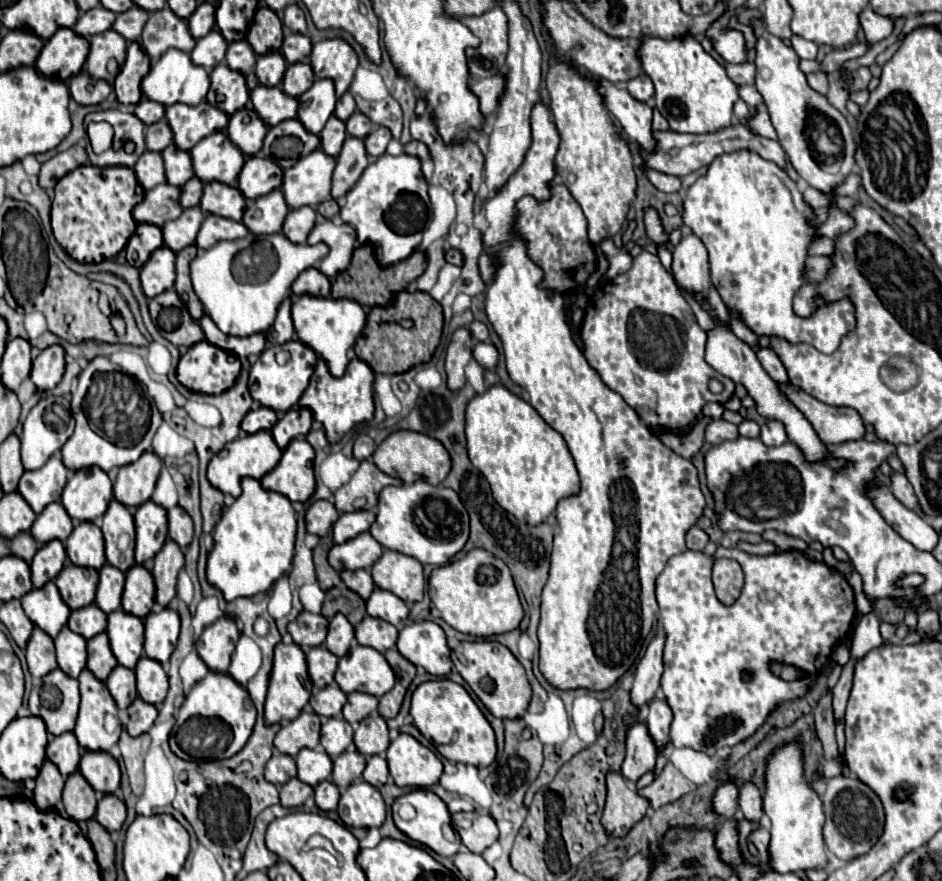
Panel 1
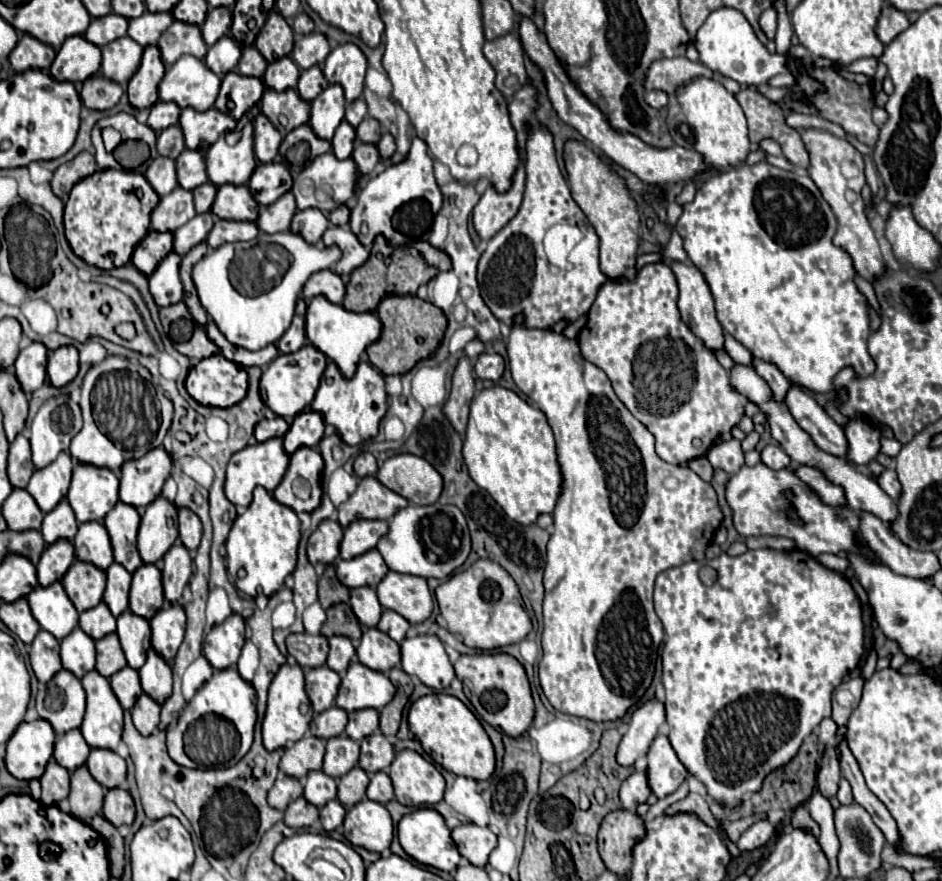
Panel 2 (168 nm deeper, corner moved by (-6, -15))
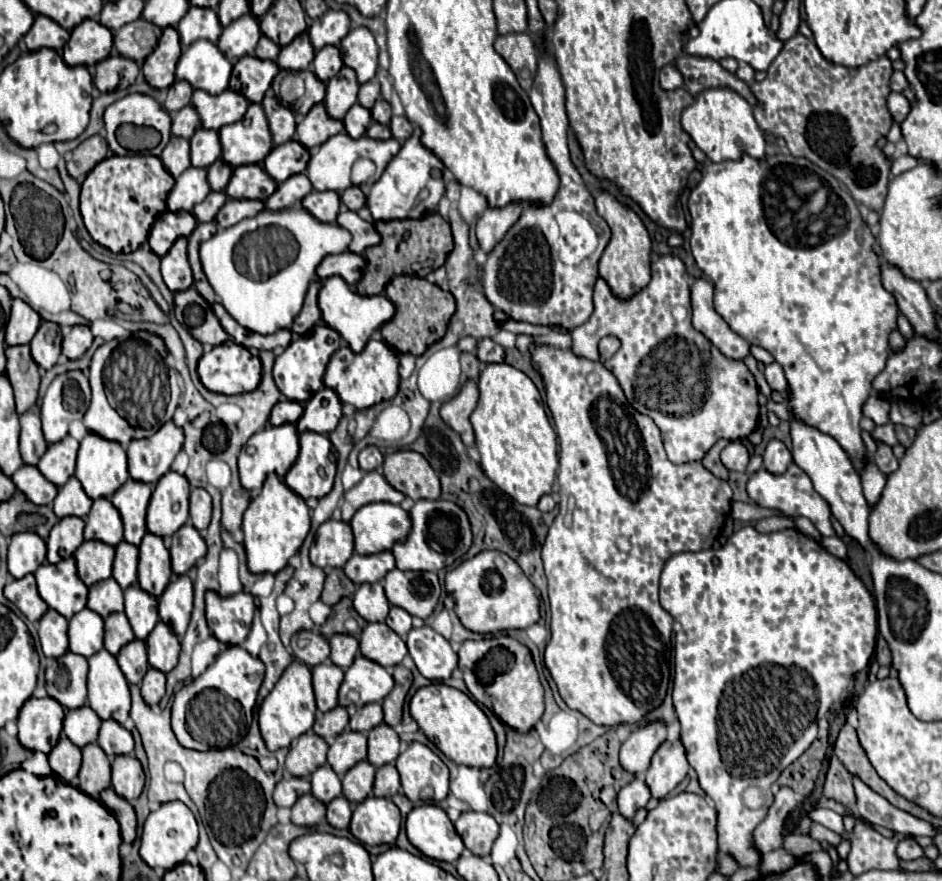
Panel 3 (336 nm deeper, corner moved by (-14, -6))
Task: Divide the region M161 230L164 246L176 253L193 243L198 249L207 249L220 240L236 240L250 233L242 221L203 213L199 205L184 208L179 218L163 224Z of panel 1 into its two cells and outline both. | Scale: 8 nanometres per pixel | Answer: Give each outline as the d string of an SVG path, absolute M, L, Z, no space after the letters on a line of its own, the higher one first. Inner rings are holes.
M199 205L184 208L179 218L171 220L161 227L164 246L177 253L182 248L193 244L205 217L206 213L202 212Z
M206 213L194 243L198 249L207 249L220 240L248 237L248 233L250 230L245 227L242 221L236 222L217 214Z

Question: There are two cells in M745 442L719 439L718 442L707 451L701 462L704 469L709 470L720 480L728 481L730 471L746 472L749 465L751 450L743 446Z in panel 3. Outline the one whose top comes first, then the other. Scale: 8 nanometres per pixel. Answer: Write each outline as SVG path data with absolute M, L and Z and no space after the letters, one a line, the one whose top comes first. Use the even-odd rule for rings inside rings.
M719 439L718 442L707 451L707 454L704 455L703 461L701 462L704 469L709 470L711 474L714 474L720 480L726 481L729 479L730 471L721 463L720 453L727 444L728 441L726 439Z
M734 440L728 441L727 446L720 453L721 463L727 470L734 472L746 472L749 465L751 450L743 446L745 442Z

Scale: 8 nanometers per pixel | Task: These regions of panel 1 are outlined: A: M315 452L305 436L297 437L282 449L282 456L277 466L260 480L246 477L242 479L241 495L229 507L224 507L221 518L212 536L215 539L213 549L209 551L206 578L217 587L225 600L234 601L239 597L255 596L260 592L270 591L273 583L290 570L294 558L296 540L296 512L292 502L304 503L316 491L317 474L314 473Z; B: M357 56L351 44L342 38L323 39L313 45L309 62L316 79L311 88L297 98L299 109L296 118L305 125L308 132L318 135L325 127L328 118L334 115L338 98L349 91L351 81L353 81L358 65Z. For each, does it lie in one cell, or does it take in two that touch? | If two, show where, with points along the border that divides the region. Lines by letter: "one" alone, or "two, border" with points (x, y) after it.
A: two, border (261, 481), (260, 483), (266, 489), (278, 491), (291, 502)
B: two, border (316, 79), (329, 78), (338, 97)

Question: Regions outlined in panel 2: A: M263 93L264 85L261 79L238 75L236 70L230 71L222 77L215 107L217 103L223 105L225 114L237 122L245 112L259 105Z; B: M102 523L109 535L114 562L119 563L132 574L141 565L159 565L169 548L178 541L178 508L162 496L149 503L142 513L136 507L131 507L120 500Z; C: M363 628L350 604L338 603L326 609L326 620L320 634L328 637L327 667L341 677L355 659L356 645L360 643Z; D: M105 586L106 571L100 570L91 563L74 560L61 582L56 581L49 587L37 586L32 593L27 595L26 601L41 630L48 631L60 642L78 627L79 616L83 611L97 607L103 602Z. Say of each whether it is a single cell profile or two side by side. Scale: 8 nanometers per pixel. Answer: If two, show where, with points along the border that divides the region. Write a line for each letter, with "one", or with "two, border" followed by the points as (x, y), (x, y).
A: one
B: two, border (141, 513), (136, 535), (136, 546), (143, 564)
C: two, border (328, 637), (334, 634), (342, 634), (355, 645)
D: two, border (61, 582), (66, 596), (80, 613)

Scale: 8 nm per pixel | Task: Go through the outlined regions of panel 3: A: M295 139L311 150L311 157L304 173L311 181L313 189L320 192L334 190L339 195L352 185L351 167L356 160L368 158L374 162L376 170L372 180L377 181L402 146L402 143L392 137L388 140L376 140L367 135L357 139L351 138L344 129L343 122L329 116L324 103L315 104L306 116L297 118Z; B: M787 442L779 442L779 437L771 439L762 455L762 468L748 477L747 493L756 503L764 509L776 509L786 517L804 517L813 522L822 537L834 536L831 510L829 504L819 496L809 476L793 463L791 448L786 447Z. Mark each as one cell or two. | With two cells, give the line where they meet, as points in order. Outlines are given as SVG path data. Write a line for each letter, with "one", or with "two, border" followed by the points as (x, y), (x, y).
A: two, border (344, 129), (341, 129), (321, 145), (311, 150)
B: two, border (792, 462), (783, 473), (775, 474), (762, 468)

